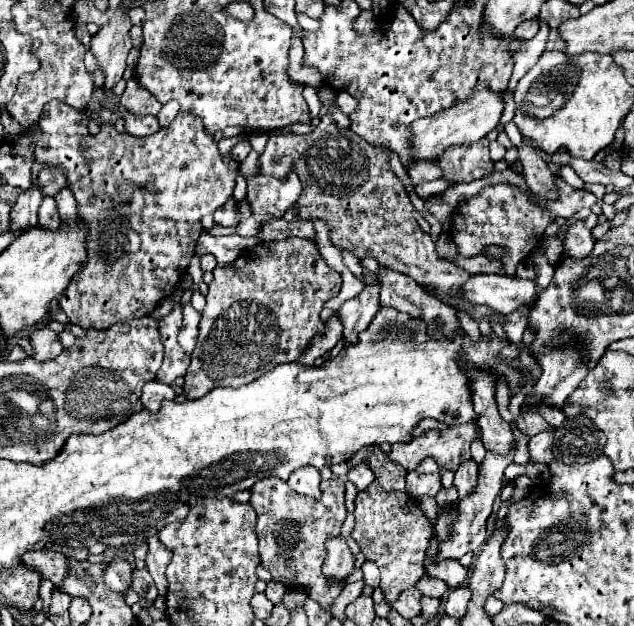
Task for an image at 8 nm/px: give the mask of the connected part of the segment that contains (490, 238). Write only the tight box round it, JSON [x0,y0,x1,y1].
[449,179,597,277]

